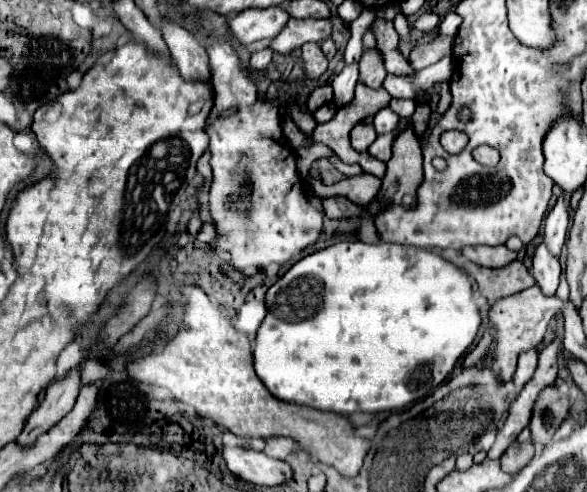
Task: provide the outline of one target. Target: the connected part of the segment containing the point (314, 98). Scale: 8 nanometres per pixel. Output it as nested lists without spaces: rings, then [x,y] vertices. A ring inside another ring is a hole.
[[[321,85],[321,87],[317,87],[311,95],[309,95],[309,99],[307,99],[307,109],[311,111],[311,113],[315,113],[323,103],[327,103],[327,101],[333,101],[333,91],[331,91],[331,85]]]

